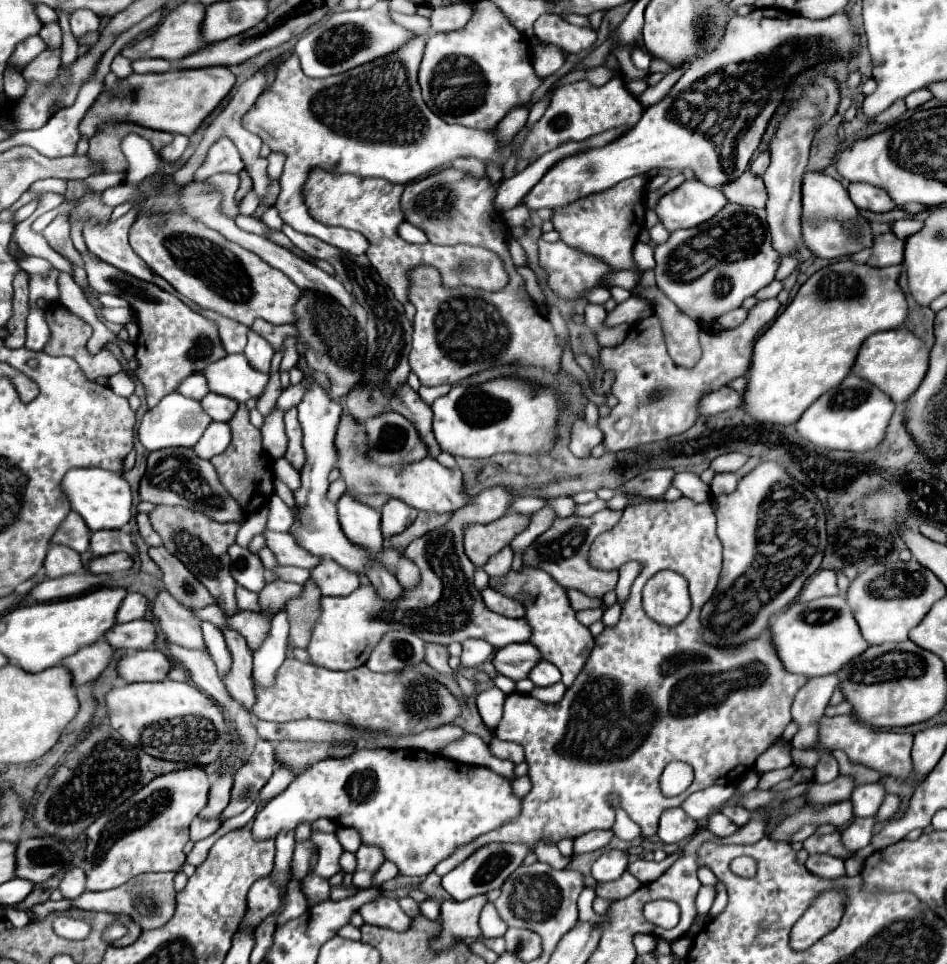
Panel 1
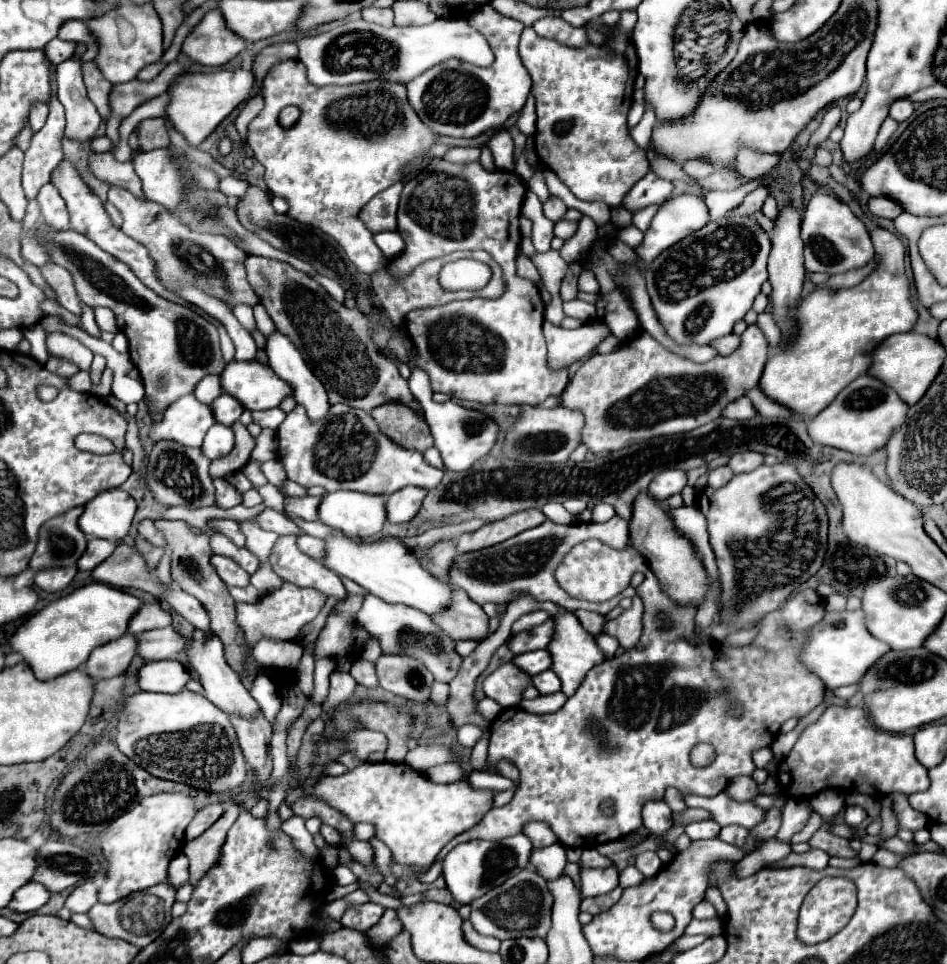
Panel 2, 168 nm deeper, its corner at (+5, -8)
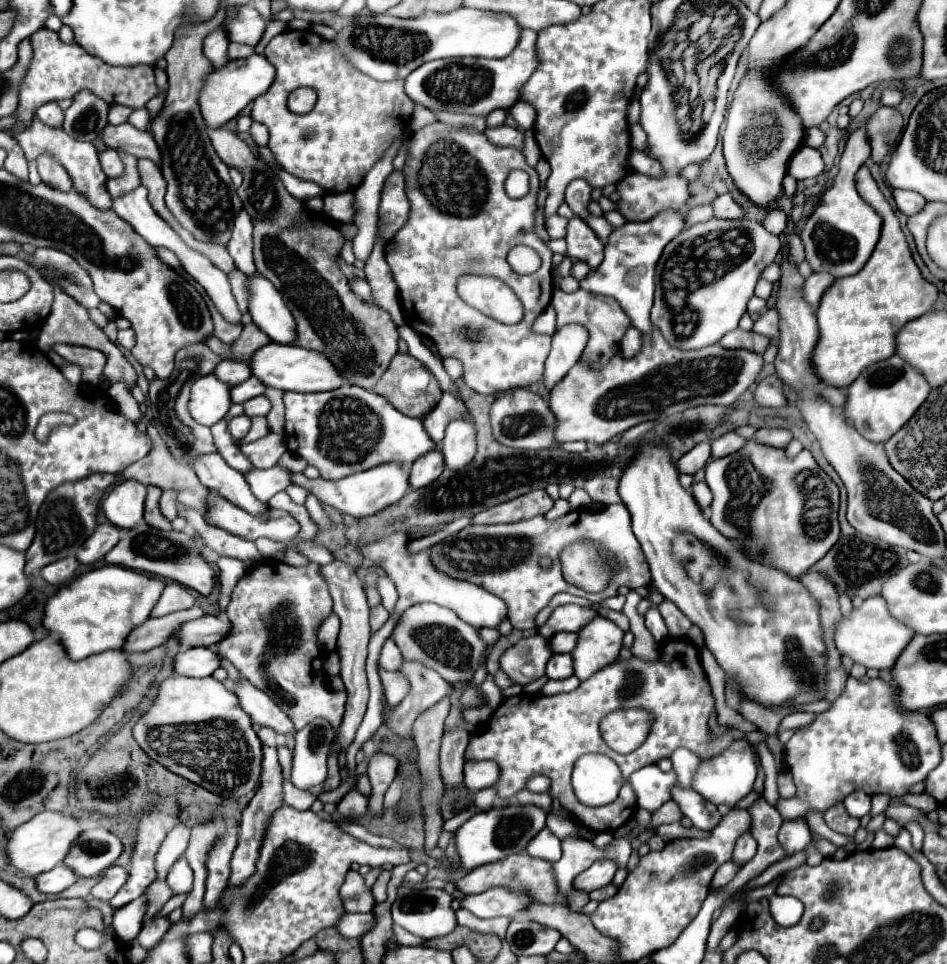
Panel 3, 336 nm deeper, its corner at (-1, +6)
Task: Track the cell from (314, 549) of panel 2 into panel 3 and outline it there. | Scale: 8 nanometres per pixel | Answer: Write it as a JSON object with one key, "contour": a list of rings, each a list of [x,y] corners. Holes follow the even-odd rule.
{"contour":[[[381,577],[379,583],[377,583],[377,589],[381,593],[383,607],[393,615],[395,613],[395,603],[397,603],[397,589],[395,589],[395,585],[389,581],[389,577]]]}

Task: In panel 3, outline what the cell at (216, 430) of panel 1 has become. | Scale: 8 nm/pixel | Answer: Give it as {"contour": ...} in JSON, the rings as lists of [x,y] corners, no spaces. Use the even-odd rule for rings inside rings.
{"contour":[[[239,415],[229,421],[229,433],[233,435],[233,439],[243,439],[249,427],[251,427],[251,419],[247,415]]]}

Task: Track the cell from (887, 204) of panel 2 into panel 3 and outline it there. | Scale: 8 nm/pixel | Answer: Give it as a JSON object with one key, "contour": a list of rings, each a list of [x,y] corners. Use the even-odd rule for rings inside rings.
{"contour":[[[895,189],[895,191],[893,191],[893,197],[895,197],[895,203],[897,203],[899,211],[901,211],[903,215],[907,215],[907,217],[919,213],[919,211],[925,207],[925,203],[927,203],[927,199],[925,199],[923,195],[919,195],[919,193],[915,193],[915,191]]]}

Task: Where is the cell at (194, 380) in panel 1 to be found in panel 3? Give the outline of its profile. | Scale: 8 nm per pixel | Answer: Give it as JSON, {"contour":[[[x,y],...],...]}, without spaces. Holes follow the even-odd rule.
{"contour":[[[221,361],[213,371],[221,381],[227,381],[229,385],[239,385],[251,377],[251,367],[243,361]]]}

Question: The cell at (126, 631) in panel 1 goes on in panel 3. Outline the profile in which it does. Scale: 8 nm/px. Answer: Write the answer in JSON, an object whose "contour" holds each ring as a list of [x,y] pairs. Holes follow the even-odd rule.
{"contour":[[[203,615],[189,625],[183,625],[175,637],[185,647],[213,647],[231,633],[231,621],[217,615]]]}

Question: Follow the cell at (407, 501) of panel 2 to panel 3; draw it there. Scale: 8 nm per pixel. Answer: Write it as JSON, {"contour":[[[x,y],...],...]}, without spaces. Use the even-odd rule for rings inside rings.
{"contour":[[[433,449],[433,451],[421,455],[411,467],[411,477],[409,477],[411,489],[429,485],[443,473],[443,469],[445,469],[445,461],[443,461],[443,453],[439,449]]]}

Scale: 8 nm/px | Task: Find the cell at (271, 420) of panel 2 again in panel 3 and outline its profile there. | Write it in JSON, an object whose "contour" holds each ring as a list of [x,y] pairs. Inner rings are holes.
{"contour":[[[265,395],[253,397],[249,401],[243,403],[243,409],[247,413],[247,417],[257,417],[257,415],[267,415],[271,411],[271,401]]]}

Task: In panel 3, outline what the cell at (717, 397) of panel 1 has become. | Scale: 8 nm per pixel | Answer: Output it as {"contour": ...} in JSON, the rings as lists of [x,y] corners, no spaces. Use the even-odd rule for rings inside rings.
{"contour":[[[777,375],[765,377],[755,389],[755,399],[763,407],[783,407],[783,405],[787,405],[787,397],[783,393],[783,381]]]}

